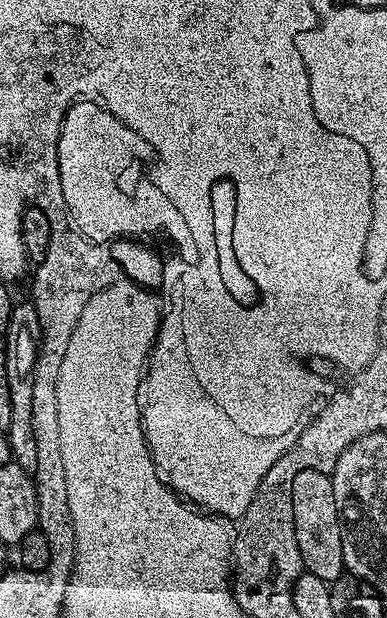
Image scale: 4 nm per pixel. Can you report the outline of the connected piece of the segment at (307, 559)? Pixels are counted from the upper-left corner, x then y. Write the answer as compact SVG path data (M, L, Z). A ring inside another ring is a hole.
M304 469L289 484L289 505L293 509L291 539L299 547L304 572L319 575L319 579L335 582L346 572L341 546L341 518L337 515L333 479L320 469Z

